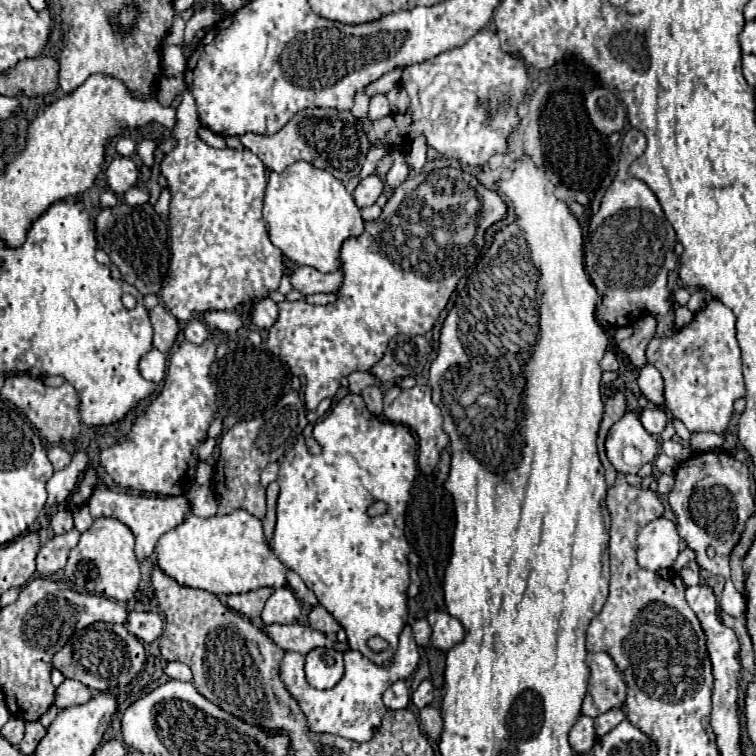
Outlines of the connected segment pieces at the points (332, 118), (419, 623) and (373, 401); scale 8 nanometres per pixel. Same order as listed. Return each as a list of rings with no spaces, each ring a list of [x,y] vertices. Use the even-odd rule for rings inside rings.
[[[304,108],[296,112],[292,120],[274,136],[248,132],[240,136],[240,140],[272,172],[280,172],[286,166],[304,160],[304,162],[312,162],[314,166],[320,166],[322,170],[328,170],[340,180],[350,180],[360,174],[364,158],[370,148],[370,142],[362,126],[358,132],[356,118],[348,110],[334,110],[334,108]]]
[[[416,620],[414,626],[412,626],[412,632],[414,632],[414,640],[416,640],[418,646],[426,646],[430,642],[432,630],[430,630],[430,626],[428,626],[426,620]]]
[[[374,384],[374,386],[368,386],[364,392],[362,392],[362,398],[368,406],[368,410],[374,414],[374,416],[380,416],[382,414],[382,390]]]

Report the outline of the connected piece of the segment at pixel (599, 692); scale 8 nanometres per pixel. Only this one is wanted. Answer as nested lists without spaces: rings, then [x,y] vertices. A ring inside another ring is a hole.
[[[604,652],[588,654],[588,692],[582,704],[582,714],[596,718],[602,712],[608,712],[616,706],[622,706],[626,700],[626,684],[620,670],[612,658]]]

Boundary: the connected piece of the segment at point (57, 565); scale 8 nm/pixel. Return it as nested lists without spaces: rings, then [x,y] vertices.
[[[72,528],[66,534],[54,536],[52,540],[48,540],[36,556],[36,572],[40,576],[50,576],[58,570],[62,570],[66,566],[68,560],[68,552],[78,544],[80,540],[80,532],[76,528]]]

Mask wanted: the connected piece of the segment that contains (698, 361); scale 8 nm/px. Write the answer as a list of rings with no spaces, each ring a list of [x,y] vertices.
[[[708,298],[706,306],[694,314],[692,322],[680,328],[676,334],[668,338],[654,338],[648,344],[646,358],[652,362],[662,378],[664,378],[664,402],[670,408],[674,418],[680,418],[690,432],[716,432],[722,434],[732,418],[734,402],[744,396],[744,378],[742,378],[742,362],[740,348],[736,342],[736,316],[730,308],[726,308],[716,298]]]

